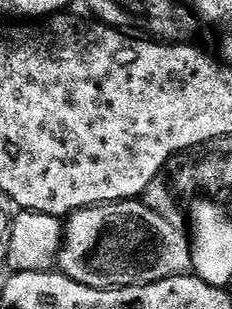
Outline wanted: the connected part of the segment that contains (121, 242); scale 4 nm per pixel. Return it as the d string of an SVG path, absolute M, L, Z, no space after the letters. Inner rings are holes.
M140 199L80 208L64 221L59 271L88 288L134 288L186 275L193 267L193 246L181 230Z

